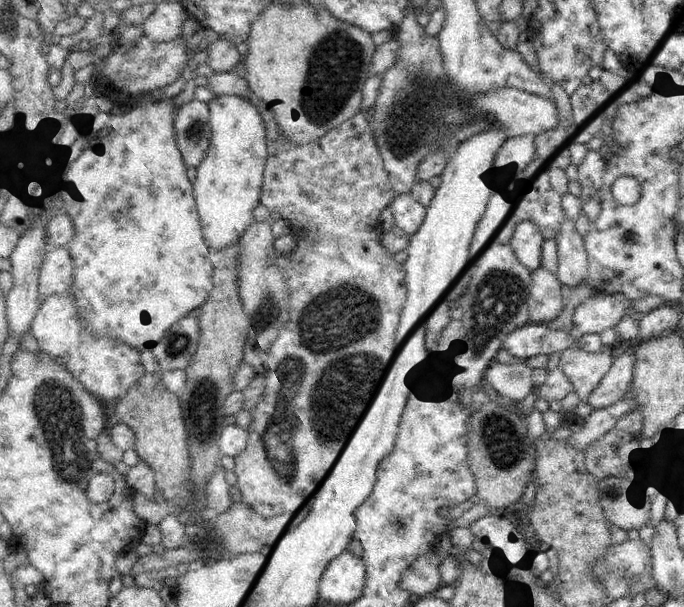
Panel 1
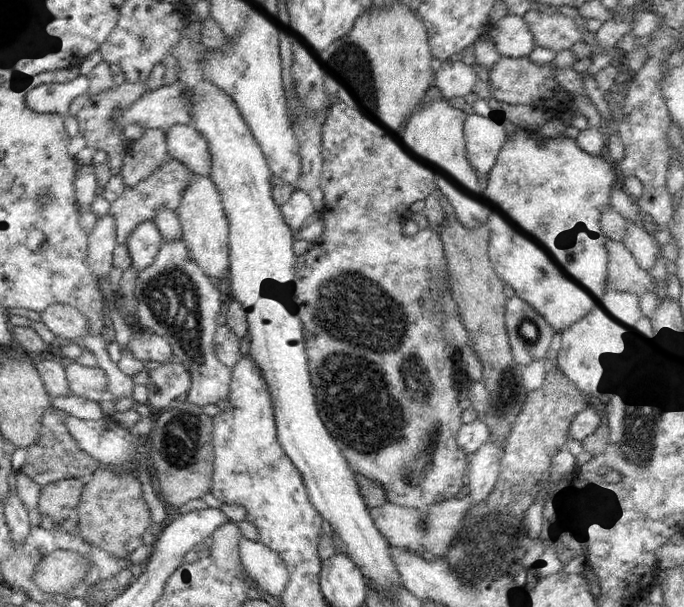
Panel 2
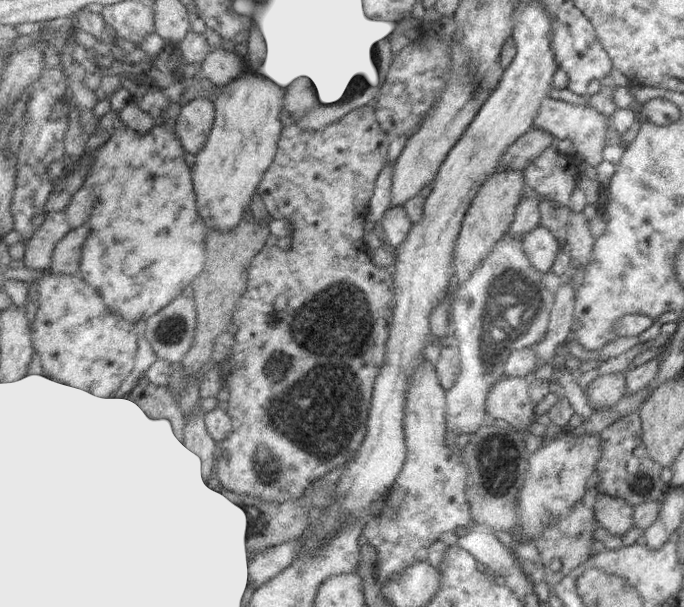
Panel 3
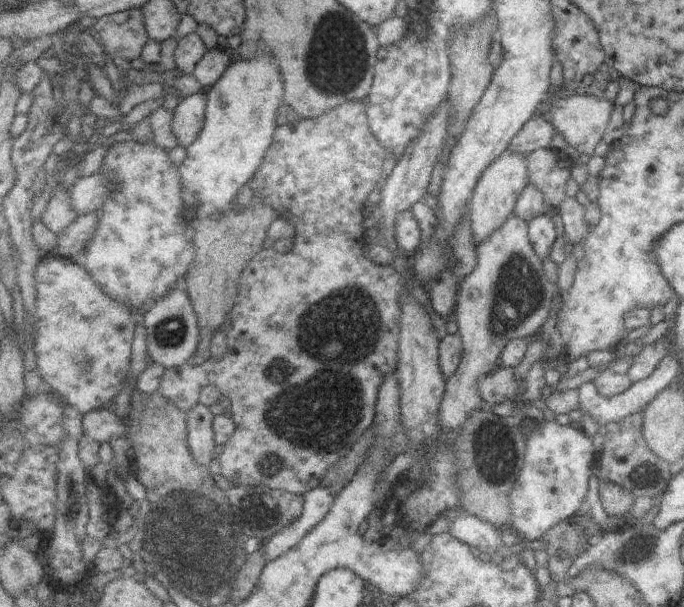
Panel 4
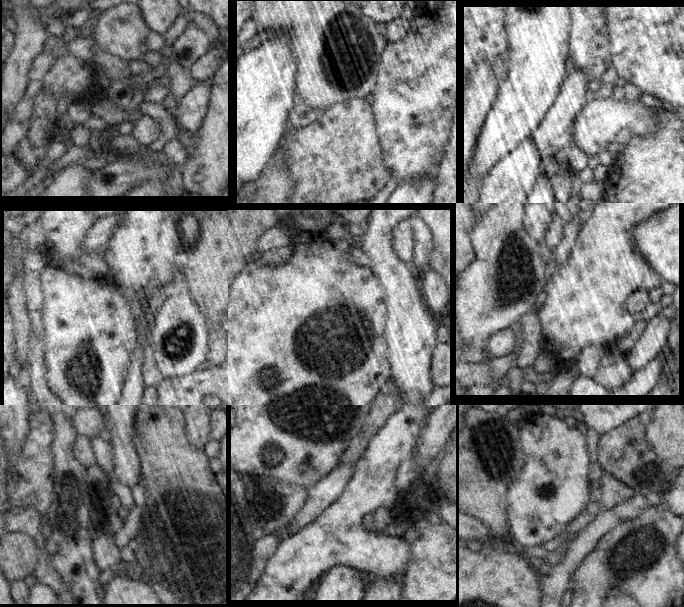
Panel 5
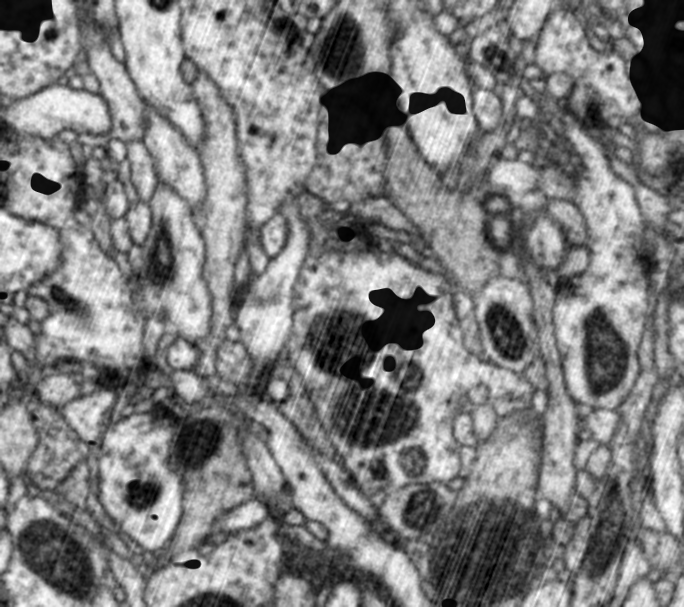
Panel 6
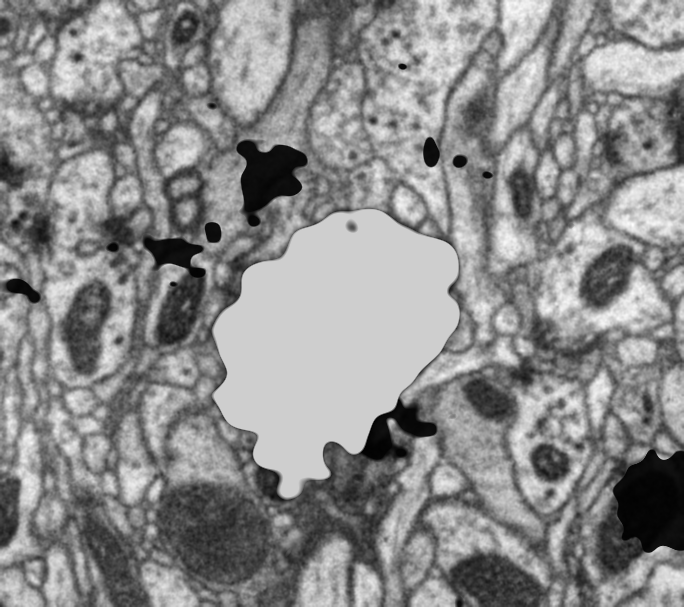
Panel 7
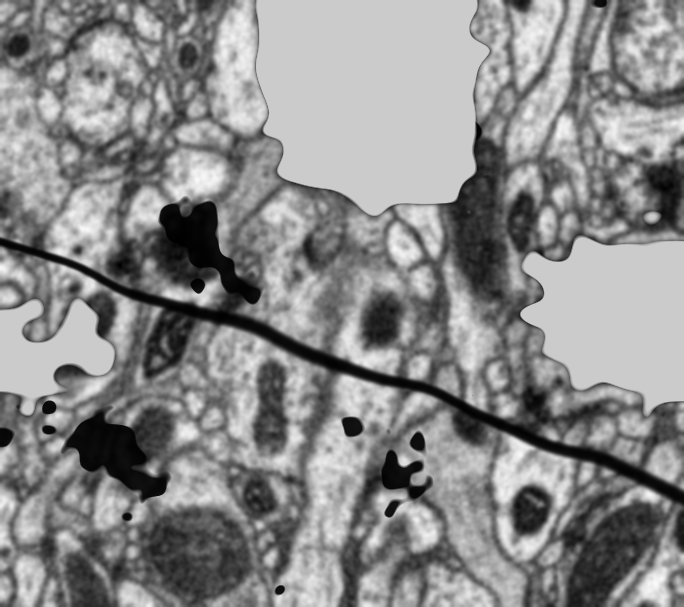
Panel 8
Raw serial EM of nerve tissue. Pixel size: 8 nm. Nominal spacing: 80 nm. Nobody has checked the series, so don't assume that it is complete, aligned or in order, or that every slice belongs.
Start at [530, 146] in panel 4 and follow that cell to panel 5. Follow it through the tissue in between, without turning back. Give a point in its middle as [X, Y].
[555, 132]

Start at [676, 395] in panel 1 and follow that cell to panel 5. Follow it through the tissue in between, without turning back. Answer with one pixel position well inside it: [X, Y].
[671, 434]

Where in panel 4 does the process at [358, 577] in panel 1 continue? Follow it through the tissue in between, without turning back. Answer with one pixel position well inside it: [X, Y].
[340, 595]

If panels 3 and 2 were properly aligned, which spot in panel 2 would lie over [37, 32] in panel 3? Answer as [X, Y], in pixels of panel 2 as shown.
[655, 54]

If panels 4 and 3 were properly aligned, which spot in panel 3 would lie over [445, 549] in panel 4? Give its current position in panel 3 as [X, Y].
[448, 559]

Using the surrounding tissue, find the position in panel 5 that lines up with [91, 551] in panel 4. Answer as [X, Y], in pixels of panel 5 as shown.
[89, 548]

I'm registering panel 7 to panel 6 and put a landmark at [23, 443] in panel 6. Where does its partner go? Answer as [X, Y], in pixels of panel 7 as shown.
[669, 398]

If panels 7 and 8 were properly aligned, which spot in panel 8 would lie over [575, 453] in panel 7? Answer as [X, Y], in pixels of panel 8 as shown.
[564, 487]

